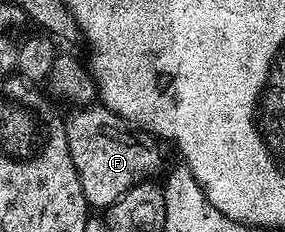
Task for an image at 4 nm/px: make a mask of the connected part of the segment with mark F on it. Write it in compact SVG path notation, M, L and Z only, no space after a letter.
M100 103L73 111L73 114L67 117L65 134L71 147L75 171L79 171L83 195L93 207L115 204L129 188L152 178L152 173L161 161L161 153L157 150L158 142L152 136L141 135L141 138L137 138L134 126Z

